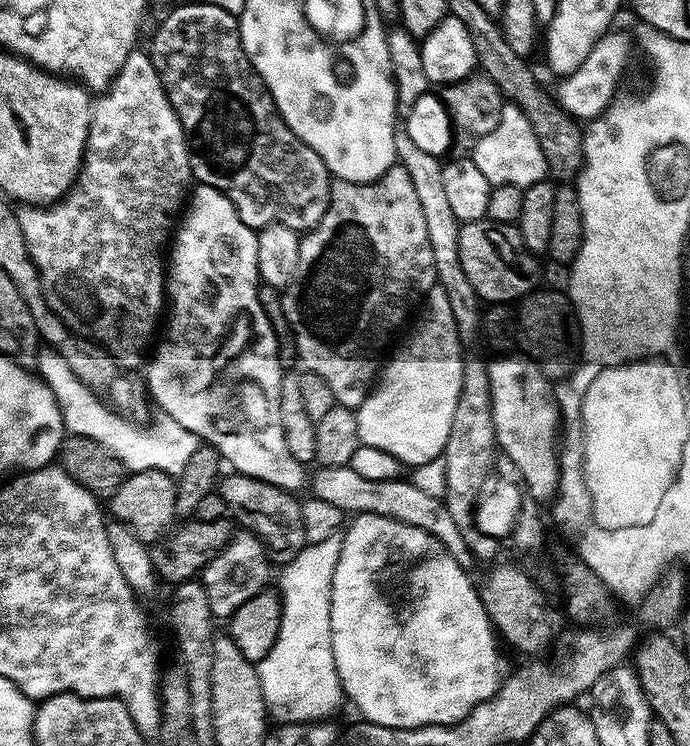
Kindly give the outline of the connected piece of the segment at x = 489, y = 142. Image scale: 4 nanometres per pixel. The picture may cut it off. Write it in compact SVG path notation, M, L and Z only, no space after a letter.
M505 103L498 126L494 126L486 138L472 147L470 159L474 166L478 166L478 170L482 170L482 174L486 174L488 183L493 186L509 184L525 189L534 182L545 179L548 170L530 122L516 104L509 103Z

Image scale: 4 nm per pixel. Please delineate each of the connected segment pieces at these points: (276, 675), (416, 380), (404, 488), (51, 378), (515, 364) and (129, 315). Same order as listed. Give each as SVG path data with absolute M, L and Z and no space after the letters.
M335 535L326 538L325 541L318 542L317 544L305 543L304 548L297 554L297 556L289 562L289 564L283 565L279 569L280 571L280 584L278 584L278 591L280 599L283 600L281 606L281 629L278 630L277 641L274 642L273 648L262 660L256 664L256 673L258 678L262 682L262 694L264 695L264 701L268 707L269 717L273 721L280 724L310 724L313 722L324 722L340 708L340 703L345 703L346 697L344 695L344 689L340 687L340 679L338 678L338 670L334 666L334 650L332 649L332 631L330 630L330 594L332 593L332 579L334 578L334 570L338 566L338 558L340 557L340 545L342 543L341 537Z
M434 286L428 291L426 303L428 309L424 312L424 321L417 326L416 333L405 342L404 349L385 368L383 365L378 383L369 391L358 409L361 445L386 450L386 454L394 454L394 458L398 458L404 466L425 464L443 457L446 438L450 438L450 422L454 422L454 406L458 406L458 394L462 390L466 356L465 353L460 353L462 337L456 331L454 314L450 310L450 298L446 298L444 288Z
M334 466L333 468L315 469L316 473L311 473L310 488L311 495L323 502L332 503L340 507L345 514L359 514L369 512L375 516L385 516L391 520L398 521L399 524L409 524L418 530L426 530L466 570L471 569L474 559L470 550L467 549L466 542L462 538L461 531L457 524L450 518L449 511L444 505L443 499L438 496L426 494L426 490L418 490L407 479L399 480L371 480L366 478L363 471L352 466Z
M44 346L37 351L34 368L58 402L64 419L65 433L94 438L94 442L101 444L109 454L117 456L129 473L158 470L165 472L167 476L179 478L182 470L186 470L186 462L190 462L190 454L194 454L194 450L202 443L199 436L183 430L147 432L146 429L131 424L126 417L111 412L100 401L103 399L93 389L84 385L78 374L74 374L74 370L70 370L66 358L62 358L62 354L51 347Z
M531 359L496 360L488 364L492 417L499 451L513 463L527 495L544 500L557 491L560 483L558 463L558 425L561 423L556 393L539 363Z
M134 50L128 55L122 70L112 81L111 88L107 89L95 101L90 130L88 131L88 146L84 151L84 163L76 183L70 189L70 193L51 206L24 206L16 212L30 258L40 271L40 281L44 285L44 297L48 300L49 308L68 325L73 333L83 334L103 345L121 369L136 368L140 364L140 359L142 359L141 364L145 359L144 347L147 346L148 339L151 338L152 331L156 328L156 319L160 316L160 307L163 304L165 307L166 304L166 249L173 239L178 217L189 199L190 189L194 184L192 167L188 157L188 137L184 135L178 114L170 106L168 95L164 93L164 87L158 78L158 70L154 66L151 55L147 51L140 51Z

